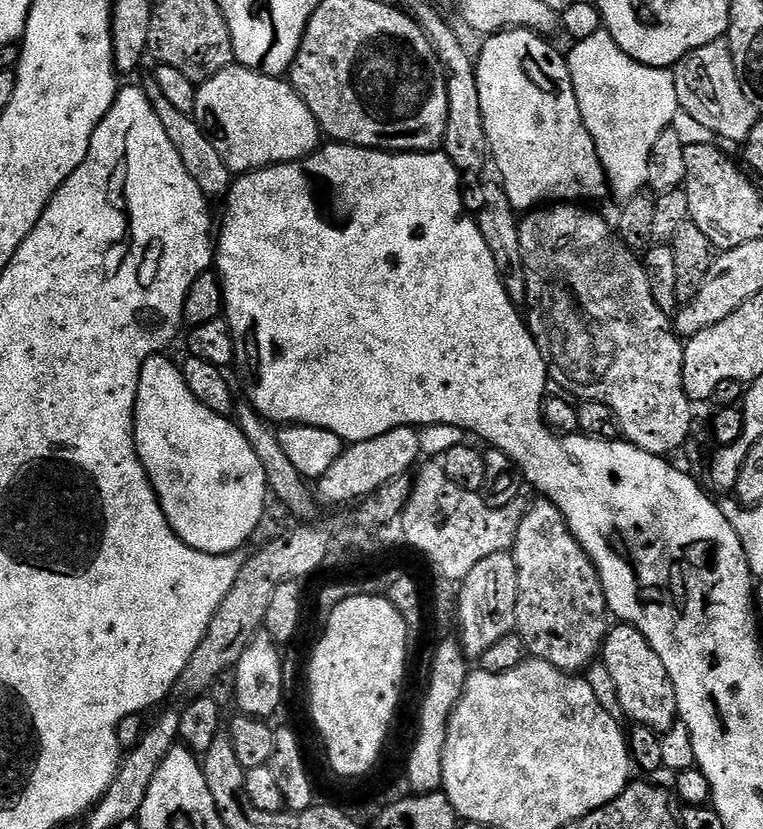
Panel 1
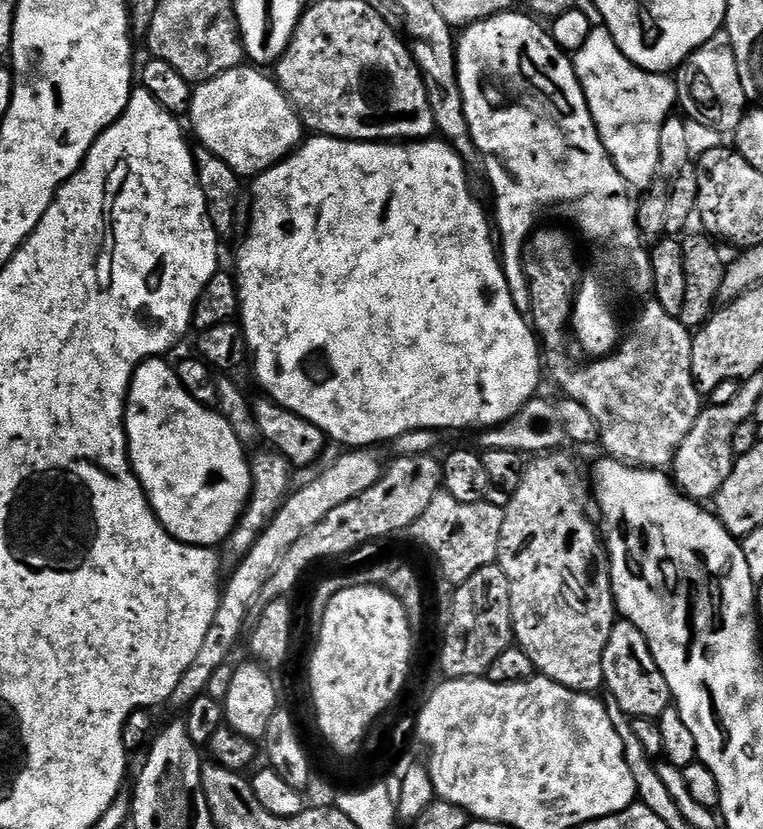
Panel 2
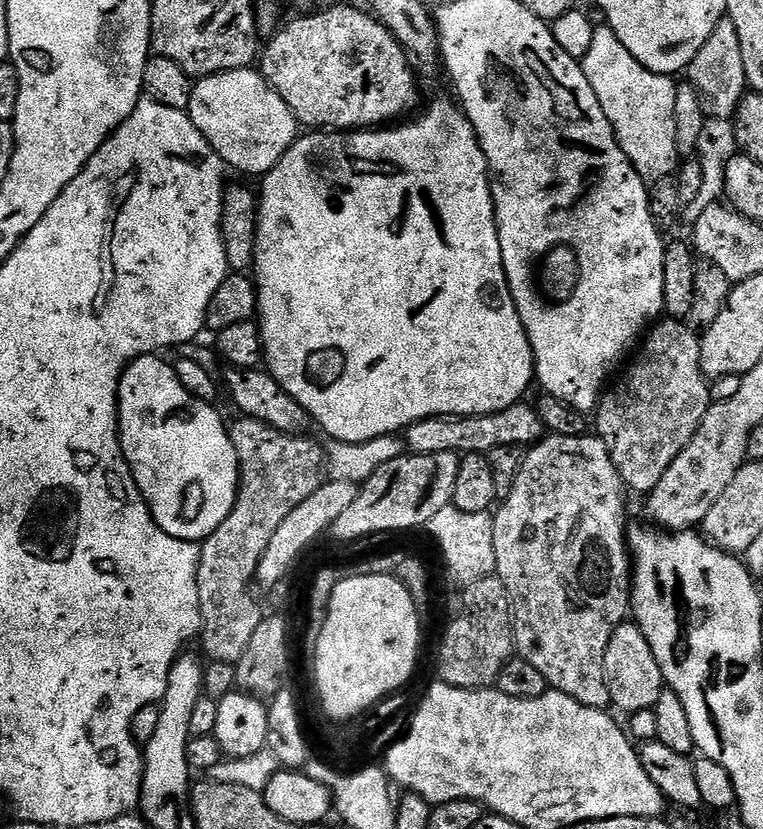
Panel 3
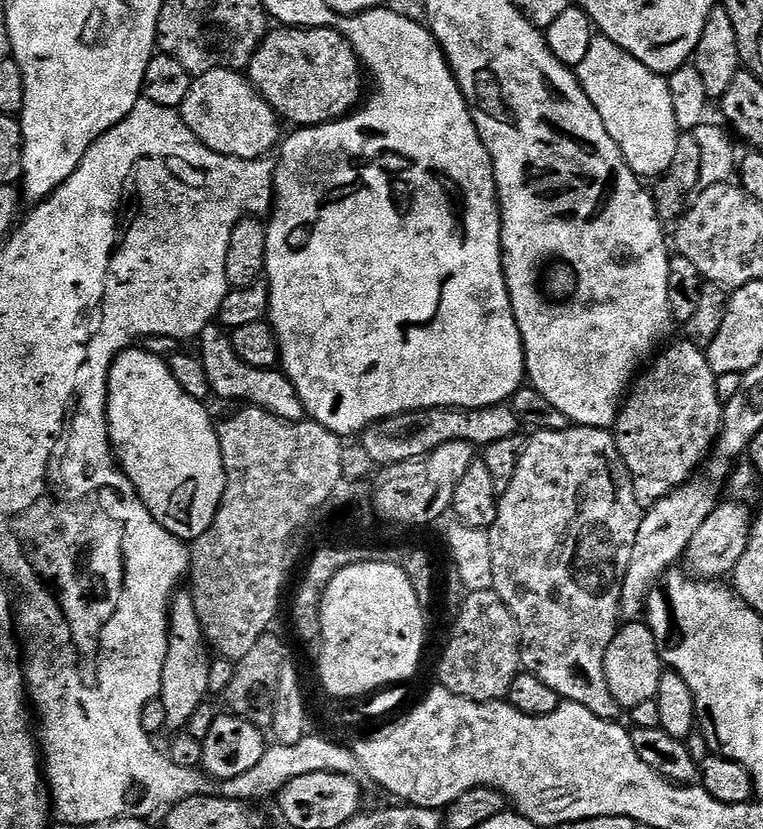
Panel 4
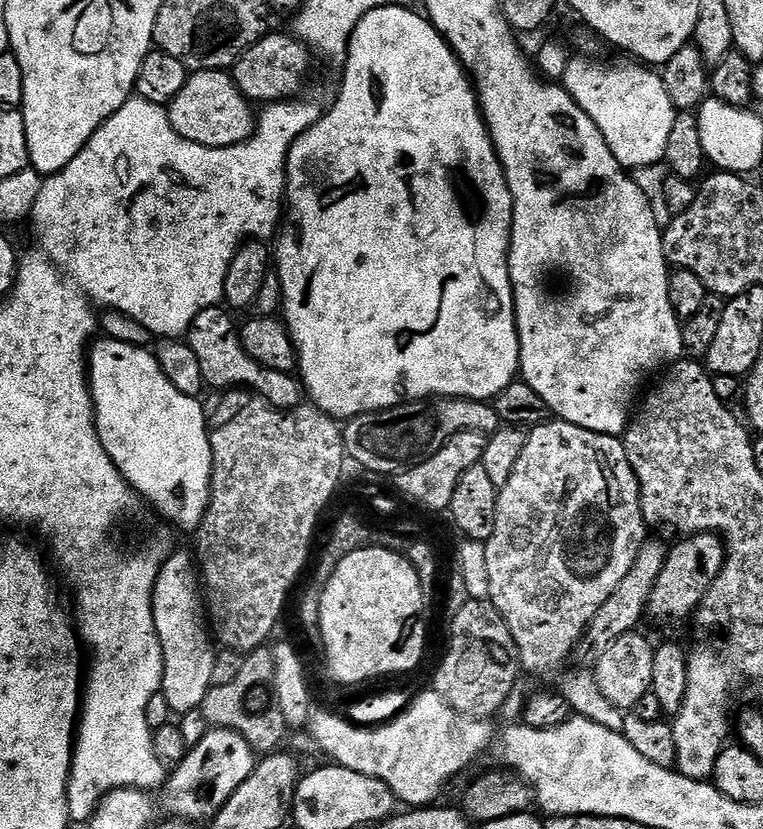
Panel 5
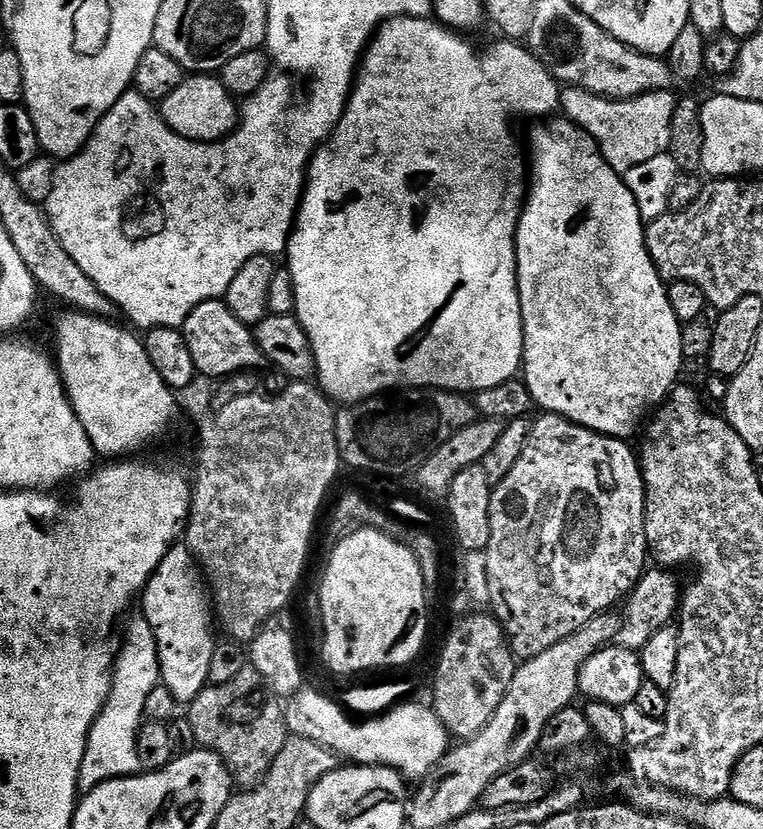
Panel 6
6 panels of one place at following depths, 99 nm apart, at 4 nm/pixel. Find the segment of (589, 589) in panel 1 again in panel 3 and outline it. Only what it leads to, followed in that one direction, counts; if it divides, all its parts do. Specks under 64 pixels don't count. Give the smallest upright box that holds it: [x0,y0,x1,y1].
[492,434,630,706]

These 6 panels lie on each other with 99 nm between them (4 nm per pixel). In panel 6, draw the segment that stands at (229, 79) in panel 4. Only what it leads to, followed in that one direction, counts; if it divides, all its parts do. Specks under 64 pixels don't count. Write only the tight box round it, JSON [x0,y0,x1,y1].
[158,74,238,140]

